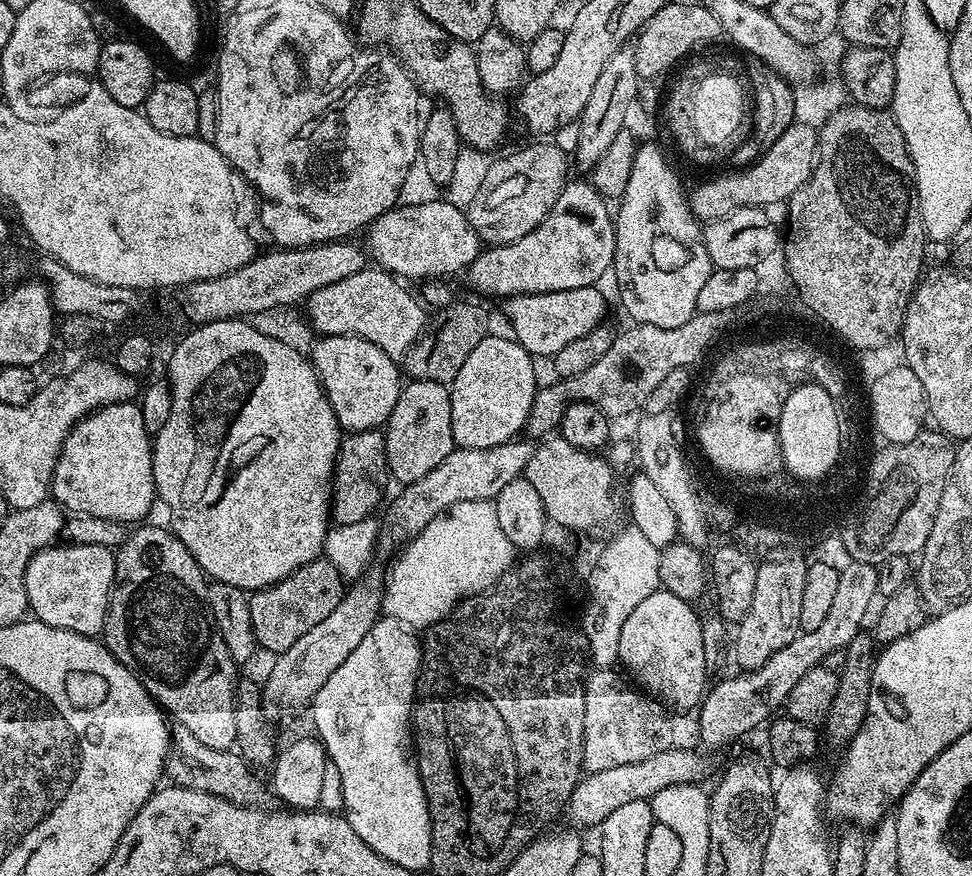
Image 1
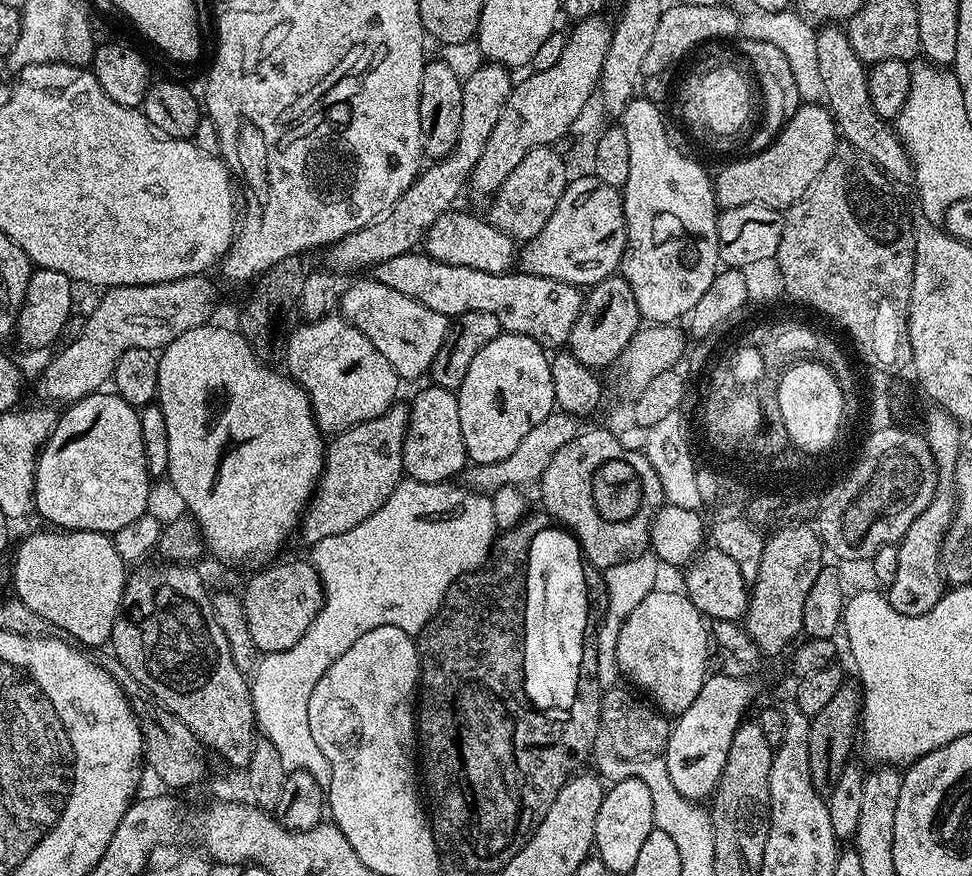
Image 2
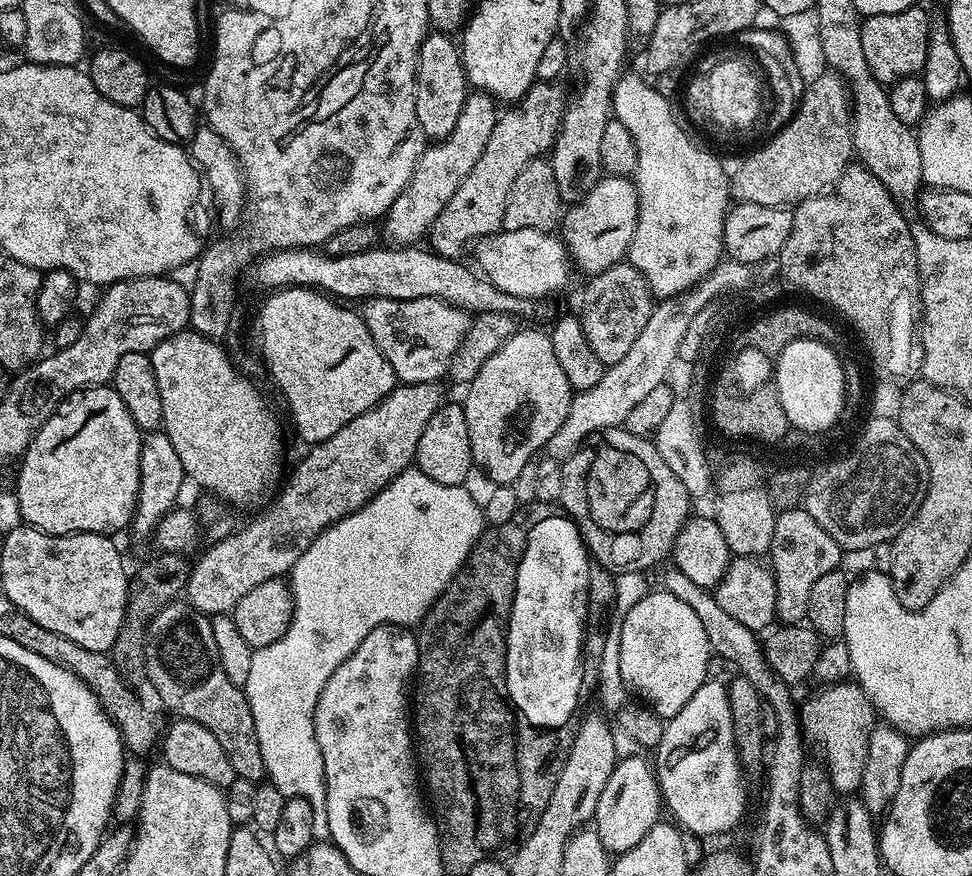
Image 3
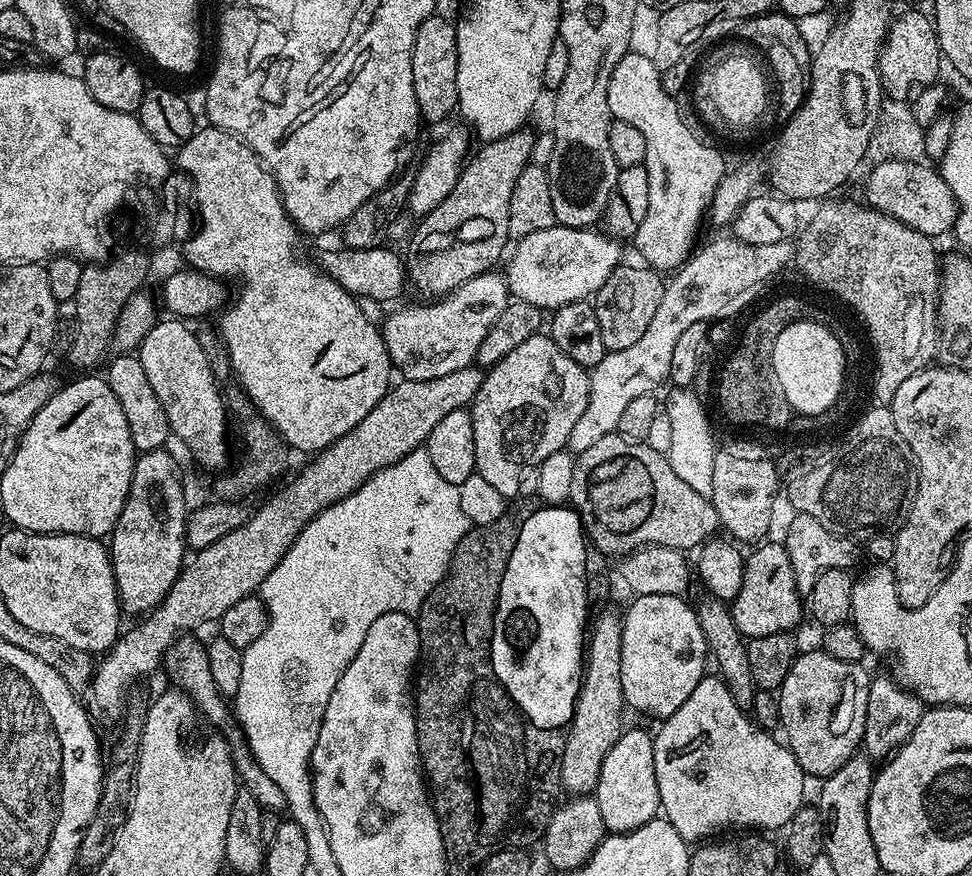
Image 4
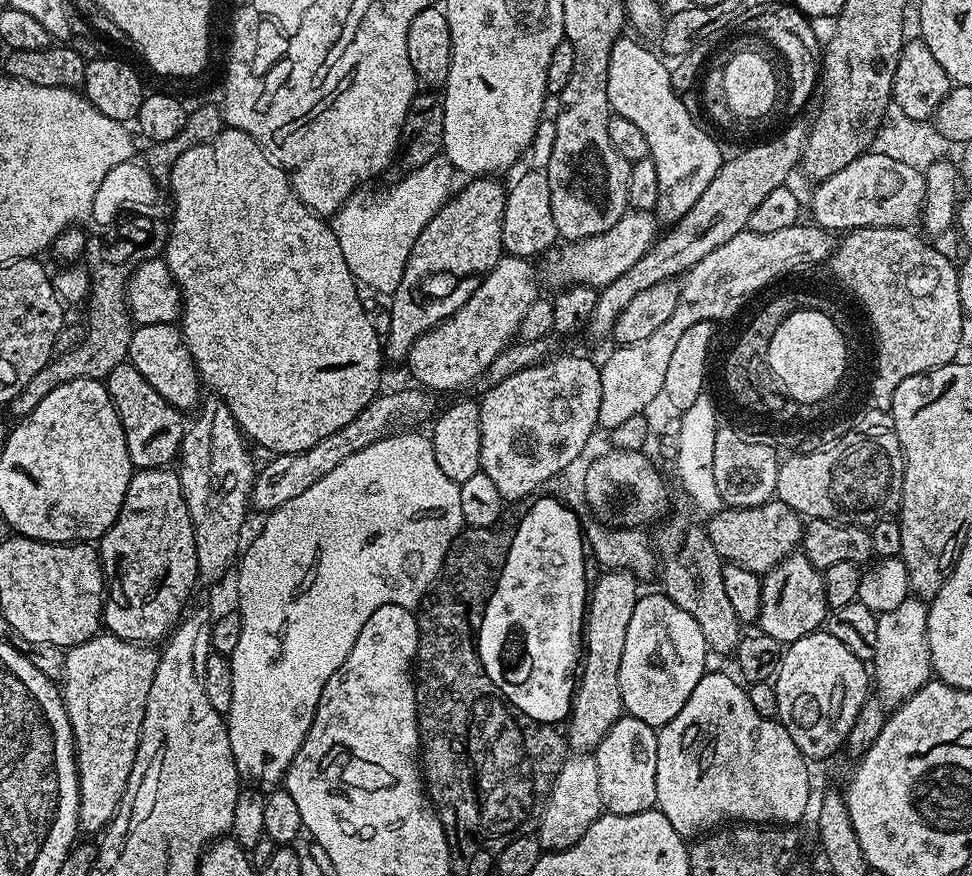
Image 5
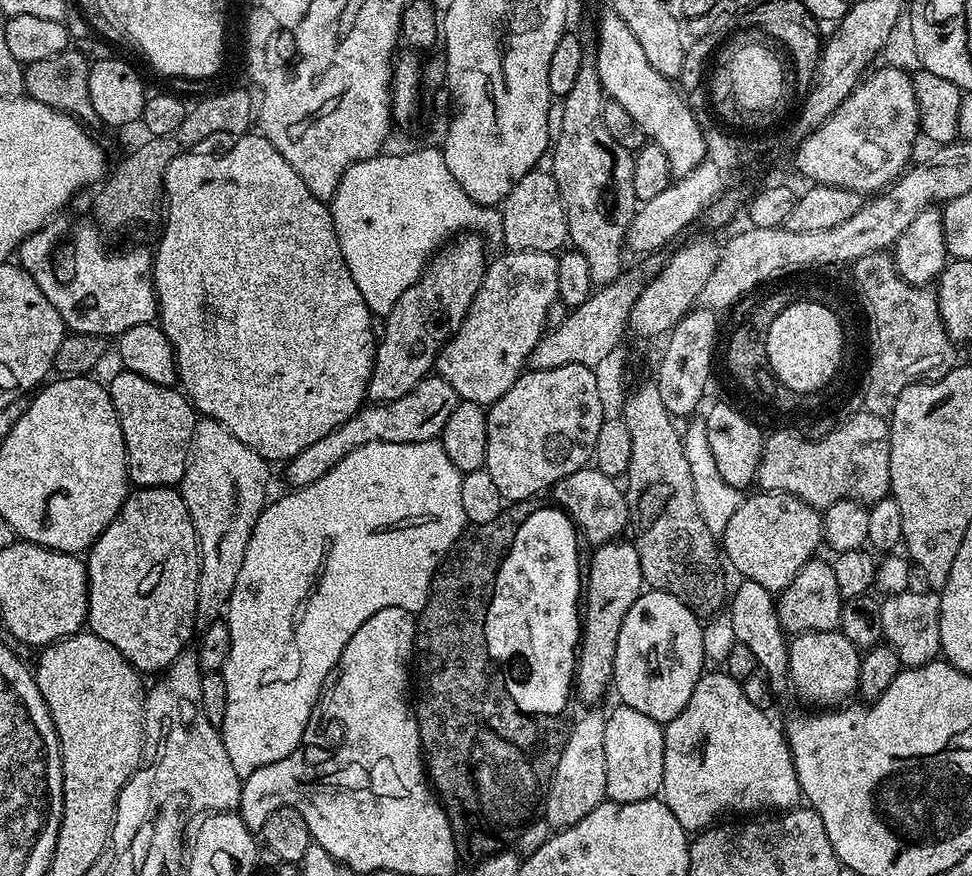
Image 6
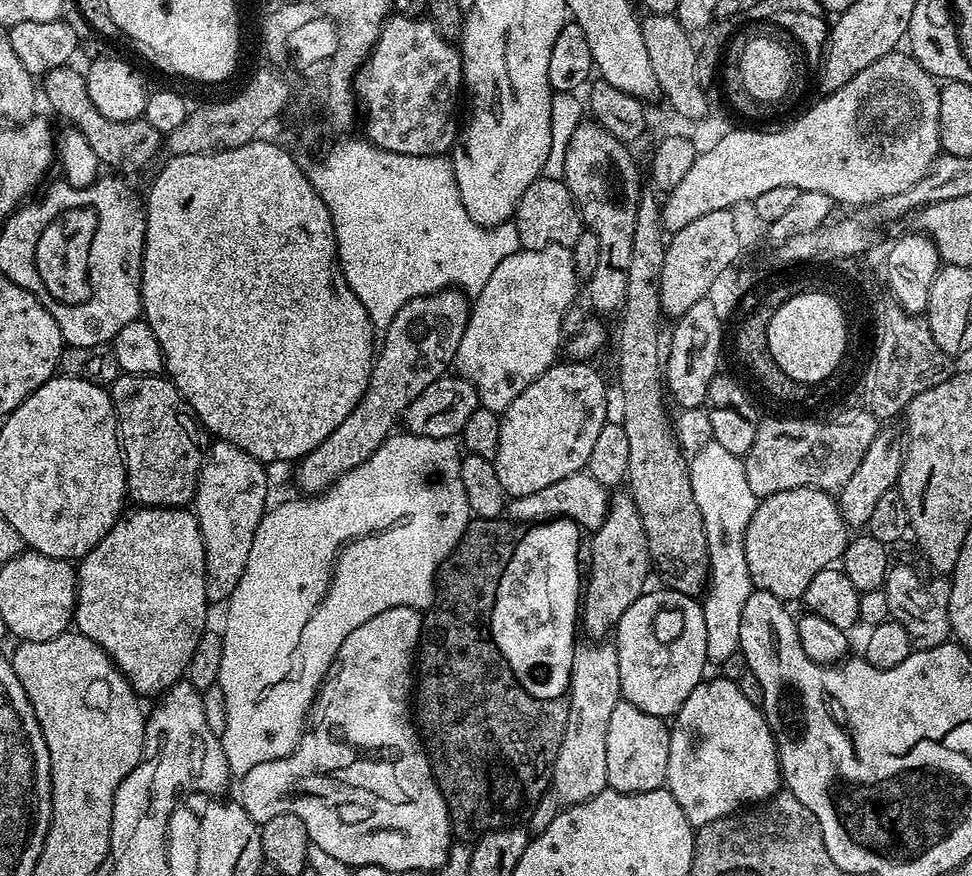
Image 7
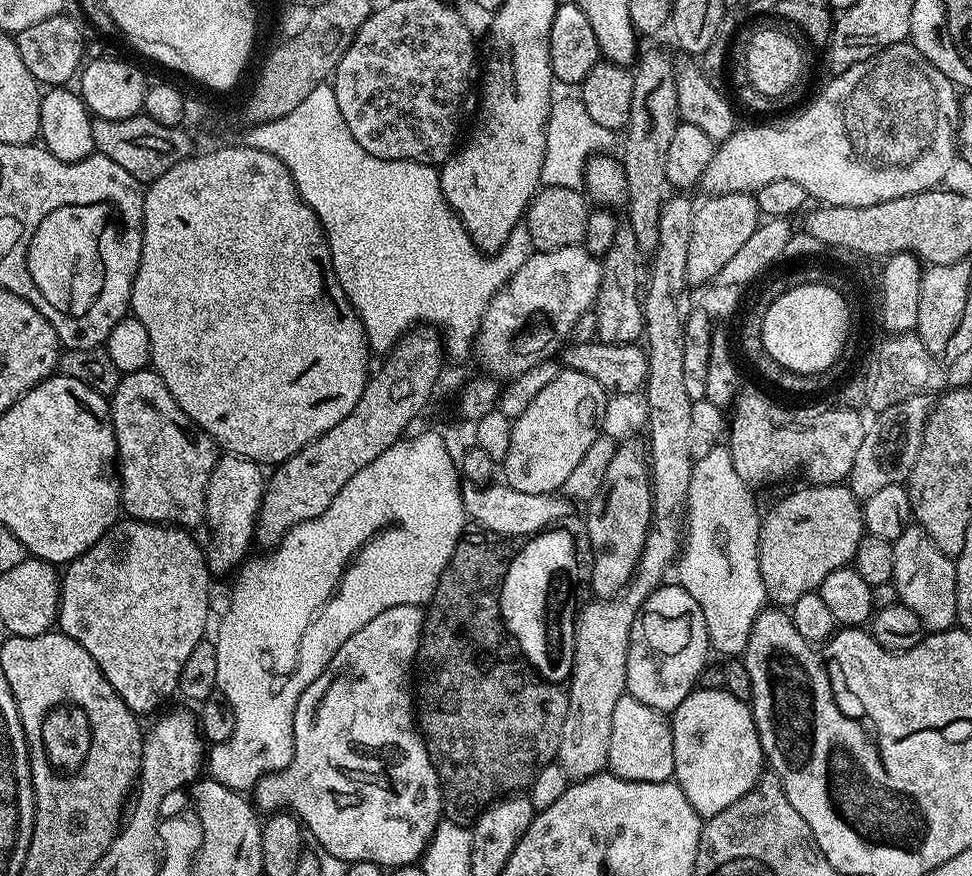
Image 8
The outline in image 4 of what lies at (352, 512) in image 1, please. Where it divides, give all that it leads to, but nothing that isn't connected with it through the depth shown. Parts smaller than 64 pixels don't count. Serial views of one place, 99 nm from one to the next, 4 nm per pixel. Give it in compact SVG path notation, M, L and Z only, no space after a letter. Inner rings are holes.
M469 366L462 370L450 370L450 374L442 374L442 378L401 379L399 382L393 383L386 395L378 402L378 406L374 406L374 410L370 410L370 414L366 414L366 418L362 418L362 422L358 422L358 426L354 426L354 430L342 434L342 438L338 438L330 446L315 453L309 459L312 461L281 492L270 497L257 512L255 509L249 515L247 522L238 526L238 530L230 530L230 534L218 538L218 542L199 549L193 555L196 557L193 560L191 557L185 563L174 586L170 586L162 603L147 613L139 621L141 624L137 628L132 628L129 632L127 629L101 659L105 660L101 664L99 661L95 665L90 681L90 693L92 692L93 698L104 708L118 702L120 704L128 696L133 687L131 684L135 680L150 675L155 668L159 669L163 665L166 650L181 634L191 633L196 630L192 628L202 627L207 620L219 621L220 616L226 614L226 610L230 610L230 606L234 606L234 602L242 602L242 598L253 595L266 578L266 574L270 574L270 570L274 570L274 566L278 566L278 562L282 562L286 550L290 550L290 546L298 538L301 530L318 513L334 506L342 498L354 494L354 490L358 490L370 477L378 474L378 470L386 470L386 466L394 466L394 462L406 458L406 454L410 454L416 448L425 447L430 430L434 430L434 426L438 426L438 422L442 422L442 418L446 418L446 414L450 414L450 410L468 408L471 405L473 398L482 386L484 374L485 369L479 366Z

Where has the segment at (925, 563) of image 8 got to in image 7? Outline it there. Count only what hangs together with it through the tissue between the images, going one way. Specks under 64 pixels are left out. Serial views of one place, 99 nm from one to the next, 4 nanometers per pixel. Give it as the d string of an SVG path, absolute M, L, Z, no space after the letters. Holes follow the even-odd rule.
M893 563L888 569L888 580L883 586L891 619L900 623L902 630L910 634L916 648L933 648L949 643L952 636L950 626L951 583L943 575L936 574L927 580L919 576L908 564Z

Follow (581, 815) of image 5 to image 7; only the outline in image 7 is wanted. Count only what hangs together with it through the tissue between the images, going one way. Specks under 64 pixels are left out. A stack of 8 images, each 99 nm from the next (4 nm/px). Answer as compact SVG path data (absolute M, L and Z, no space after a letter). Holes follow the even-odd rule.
M588 642L588 645L577 647L572 654L572 682L570 695L567 697L568 721L562 734L562 746L558 758L552 767L551 791L556 793L561 805L581 804L594 798L608 787L606 778L606 734L610 730L610 714L621 700L620 679L618 678L618 654L612 642Z

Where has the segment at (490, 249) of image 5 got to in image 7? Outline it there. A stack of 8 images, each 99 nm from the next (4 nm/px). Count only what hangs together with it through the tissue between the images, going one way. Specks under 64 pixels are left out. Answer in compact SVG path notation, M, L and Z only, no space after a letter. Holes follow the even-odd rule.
M443 288L422 298L414 298L398 310L394 322L383 329L384 349L377 351L372 365L372 377L354 410L310 454L306 454L298 462L300 473L296 476L296 484L304 494L319 494L335 484L339 476L344 476L354 466L366 462L382 442L393 435L396 422L403 417L418 394L430 386L432 382L449 371L455 361L458 342L462 342L462 334L468 325L470 311L469 297L454 288Z

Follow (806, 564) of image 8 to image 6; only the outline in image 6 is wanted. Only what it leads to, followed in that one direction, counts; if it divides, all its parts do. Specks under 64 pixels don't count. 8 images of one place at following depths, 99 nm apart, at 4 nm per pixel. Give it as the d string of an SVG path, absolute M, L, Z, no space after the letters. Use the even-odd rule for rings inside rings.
M757 491L757 496L745 495L740 501L722 537L722 552L727 563L746 580L766 586L773 594L784 591L790 582L817 555L824 539L821 513L788 492Z

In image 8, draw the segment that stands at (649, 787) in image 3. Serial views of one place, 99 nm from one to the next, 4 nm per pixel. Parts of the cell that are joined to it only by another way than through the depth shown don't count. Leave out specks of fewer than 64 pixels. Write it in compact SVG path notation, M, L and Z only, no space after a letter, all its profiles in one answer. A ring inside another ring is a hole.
M624 695L618 698L618 706L614 706L614 718L610 718L610 754L607 771L623 780L634 782L662 782L672 780L674 770L674 734L669 717L665 713L646 706L646 702L638 702L638 698Z

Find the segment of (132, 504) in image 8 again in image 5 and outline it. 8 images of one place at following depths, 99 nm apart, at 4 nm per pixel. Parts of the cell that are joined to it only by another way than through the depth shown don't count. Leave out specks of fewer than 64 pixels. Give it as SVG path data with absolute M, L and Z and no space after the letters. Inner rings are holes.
M131 362L119 364L114 366L114 370L110 370L106 378L106 387L122 422L122 430L126 434L126 450L130 454L133 469L162 468L171 465L177 459L180 443L184 440L186 420L180 417L183 416L181 409L170 406L170 402L166 402L166 398L162 398L162 394L158 394L158 390L154 390L154 386L150 386L150 382L142 378L142 374L138 374Z

